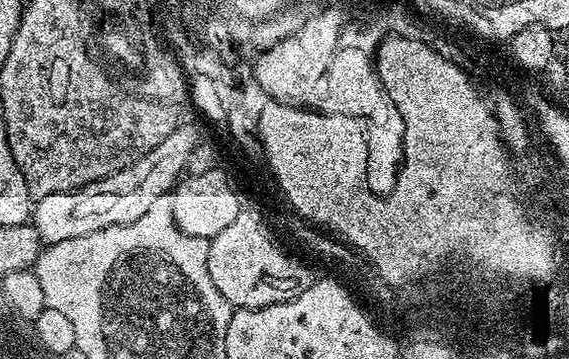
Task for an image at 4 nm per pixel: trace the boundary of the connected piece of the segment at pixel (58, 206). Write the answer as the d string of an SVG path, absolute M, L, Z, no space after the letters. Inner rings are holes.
M181 122L149 154L137 158L128 168L109 174L100 180L94 180L74 192L58 192L42 197L33 208L33 226L39 232L40 241L56 244L62 240L72 240L88 232L114 228L120 224L132 224L149 210L149 206L158 204L174 189L187 171L189 154L193 154L196 141L191 137L191 128L187 122Z

